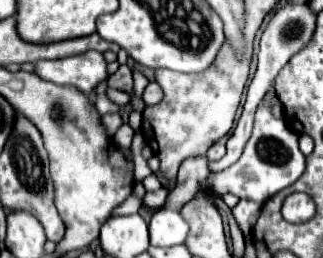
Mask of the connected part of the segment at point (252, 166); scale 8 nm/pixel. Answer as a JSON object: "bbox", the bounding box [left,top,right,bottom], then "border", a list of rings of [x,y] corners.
{"bbox":[206,99,306,203],"border":[[[264,99],[264,103],[260,103],[256,111],[254,129],[244,147],[242,157],[228,169],[220,173],[210,173],[210,177],[206,179],[206,187],[214,195],[234,193],[240,199],[264,203],[274,193],[282,191],[284,187],[290,187],[304,173],[304,169],[306,169],[306,159],[298,149],[298,135],[290,131],[282,119],[276,119],[272,115],[270,99]]]}

